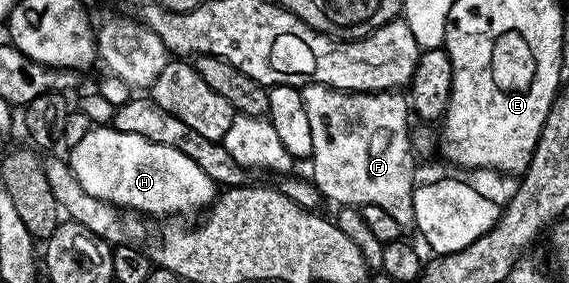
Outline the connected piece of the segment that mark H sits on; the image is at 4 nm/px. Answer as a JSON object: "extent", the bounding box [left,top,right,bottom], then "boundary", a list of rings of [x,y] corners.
{"extent":[67,125,219,217],"boundary":[[[97,125],[71,148],[67,155],[70,169],[79,185],[115,207],[142,211],[145,215],[181,217],[184,211],[208,208],[219,194],[213,182],[187,153],[171,145],[159,145],[135,133],[119,133],[111,125]]]}

